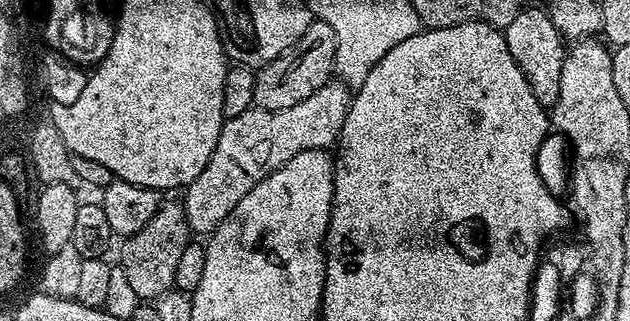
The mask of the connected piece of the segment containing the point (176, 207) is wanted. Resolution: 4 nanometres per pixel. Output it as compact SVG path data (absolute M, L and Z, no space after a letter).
M160 203L157 214L145 222L137 234L126 237L122 241L123 249L119 252L117 264L123 268L130 286L139 296L140 301L154 302L158 296L175 288L177 261L181 259L181 250L189 242L187 215L183 213L182 203Z

